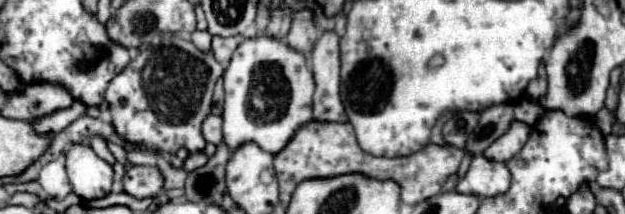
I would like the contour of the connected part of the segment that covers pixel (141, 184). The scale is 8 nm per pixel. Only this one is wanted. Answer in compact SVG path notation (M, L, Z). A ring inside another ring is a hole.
M132 166L126 170L122 186L124 192L134 198L146 198L156 196L156 192L162 188L162 174L154 166Z

